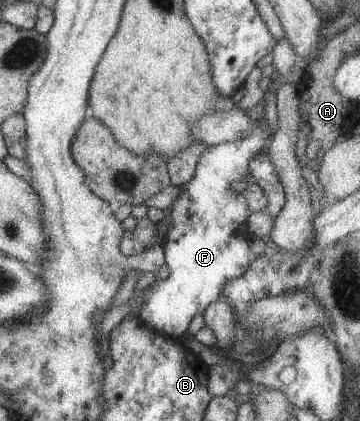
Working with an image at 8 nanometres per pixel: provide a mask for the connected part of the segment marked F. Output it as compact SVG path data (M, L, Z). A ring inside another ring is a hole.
M260 103L247 111L250 119L254 121L254 127L244 139L206 147L198 161L193 179L181 186L182 191L178 199L163 211L165 219L161 224L164 227L161 247L164 249L165 264L170 269L170 276L164 280L158 279L153 284L146 293L146 301L139 312L141 322L161 335L181 339L192 319L203 315L210 303L223 299L221 294L224 283L240 277L250 267L253 255L248 243L254 236L248 232L247 219L253 212L246 203L246 197L232 189L232 183L245 180L249 173L250 159L268 149L273 133L265 117L264 105L265 103Z

